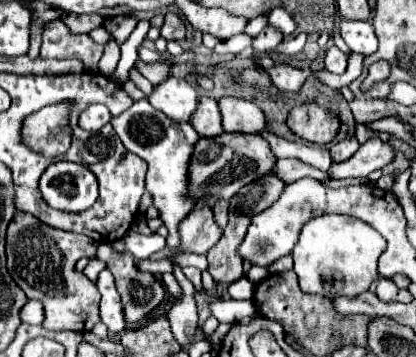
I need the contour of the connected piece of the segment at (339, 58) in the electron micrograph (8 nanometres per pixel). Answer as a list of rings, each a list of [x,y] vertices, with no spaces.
[[[331,46],[331,48],[327,48],[325,56],[331,56],[331,58],[325,62],[325,68],[327,68],[329,72],[333,72],[333,74],[342,74],[345,71],[348,60],[345,52],[341,52],[337,46]]]

